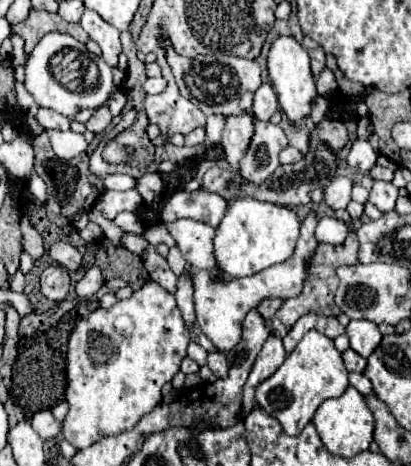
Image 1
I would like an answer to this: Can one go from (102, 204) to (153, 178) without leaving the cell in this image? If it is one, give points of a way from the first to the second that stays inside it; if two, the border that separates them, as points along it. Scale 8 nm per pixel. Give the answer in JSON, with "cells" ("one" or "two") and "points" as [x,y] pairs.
{"cells":"two","points":[[136,188],[139,190],[139,193],[141,193],[144,203]]}

